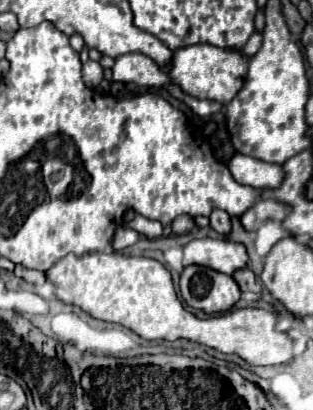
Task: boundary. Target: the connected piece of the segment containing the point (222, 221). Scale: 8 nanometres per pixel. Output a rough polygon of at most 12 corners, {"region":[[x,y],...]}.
{"region":[[213,209],[209,215],[211,227],[227,235],[229,213],[221,209]]}

